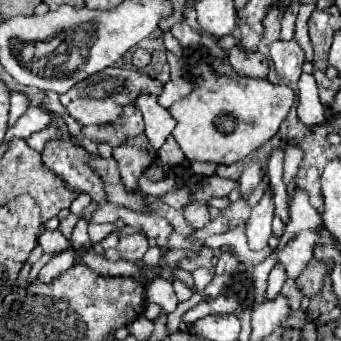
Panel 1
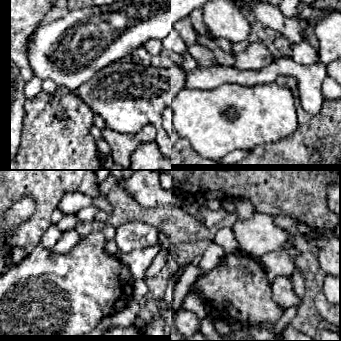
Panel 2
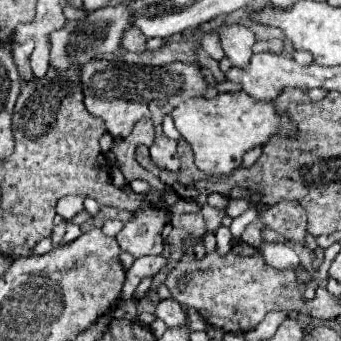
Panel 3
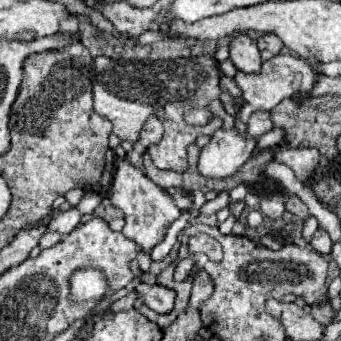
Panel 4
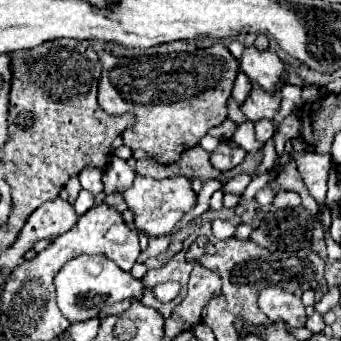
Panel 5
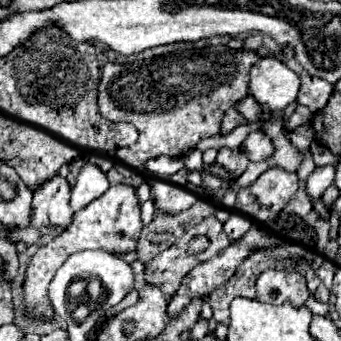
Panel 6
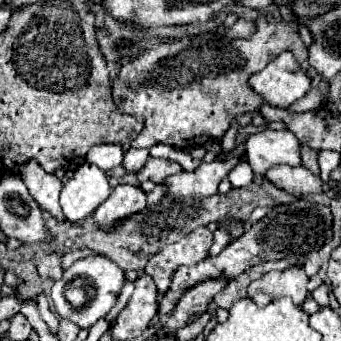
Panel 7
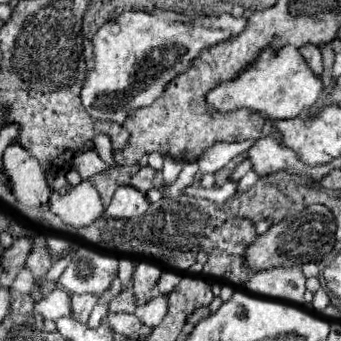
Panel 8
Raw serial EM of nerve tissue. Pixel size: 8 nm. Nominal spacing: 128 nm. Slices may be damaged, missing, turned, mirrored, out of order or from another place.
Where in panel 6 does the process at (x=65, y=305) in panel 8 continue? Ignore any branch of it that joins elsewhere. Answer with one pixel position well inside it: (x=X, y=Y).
(x=7, y=337)

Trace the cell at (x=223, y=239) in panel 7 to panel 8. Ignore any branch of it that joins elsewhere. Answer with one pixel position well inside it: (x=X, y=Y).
(x=192, y=293)

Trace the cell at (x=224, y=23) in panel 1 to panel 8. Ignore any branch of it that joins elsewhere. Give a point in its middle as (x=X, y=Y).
(x=282, y=86)

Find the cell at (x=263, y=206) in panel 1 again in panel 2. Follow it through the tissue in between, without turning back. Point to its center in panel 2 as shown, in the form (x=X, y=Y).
(x=258, y=237)

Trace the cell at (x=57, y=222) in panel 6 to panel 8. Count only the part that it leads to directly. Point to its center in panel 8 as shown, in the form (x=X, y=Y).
(x=30, y=186)

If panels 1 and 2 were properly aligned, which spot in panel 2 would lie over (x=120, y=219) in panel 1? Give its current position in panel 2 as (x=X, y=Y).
(x=120, y=212)

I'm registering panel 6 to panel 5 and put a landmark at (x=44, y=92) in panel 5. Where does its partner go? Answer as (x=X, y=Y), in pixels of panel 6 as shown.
(x=38, y=103)

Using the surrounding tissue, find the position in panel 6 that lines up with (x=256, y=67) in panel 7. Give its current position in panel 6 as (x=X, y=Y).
(x=253, y=73)

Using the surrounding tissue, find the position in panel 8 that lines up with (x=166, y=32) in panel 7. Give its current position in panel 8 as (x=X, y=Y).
(x=164, y=37)

